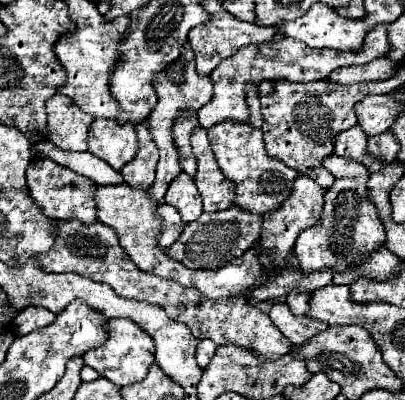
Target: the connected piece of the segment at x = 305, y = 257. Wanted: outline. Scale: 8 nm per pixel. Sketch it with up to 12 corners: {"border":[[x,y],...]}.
{"border":[[327,156],[323,214],[295,242],[303,276],[385,244],[367,168]]}

